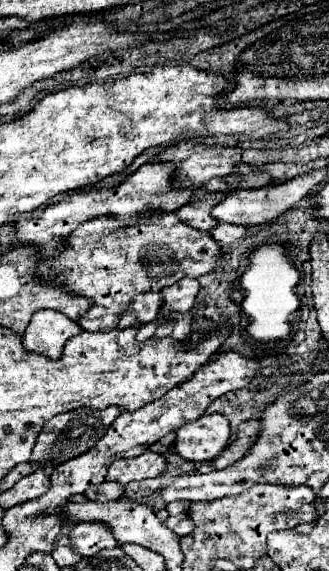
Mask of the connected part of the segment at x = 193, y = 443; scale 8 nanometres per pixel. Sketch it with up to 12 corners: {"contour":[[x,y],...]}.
{"contour":[[210,414],[178,428],[184,460],[214,460],[228,446],[226,416]]}

